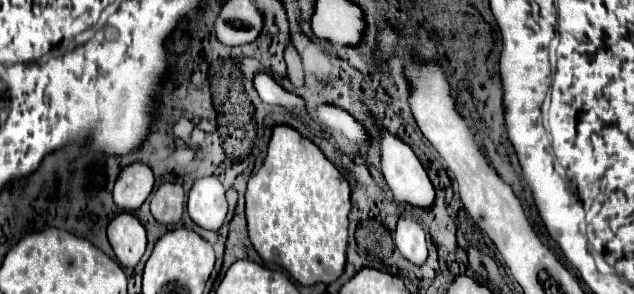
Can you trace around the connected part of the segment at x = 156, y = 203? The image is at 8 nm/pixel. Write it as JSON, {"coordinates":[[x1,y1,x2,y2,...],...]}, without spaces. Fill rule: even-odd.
{"coordinates":[[164,183,156,189,150,201,152,215,158,223,178,223,184,211,184,191,178,183]]}

